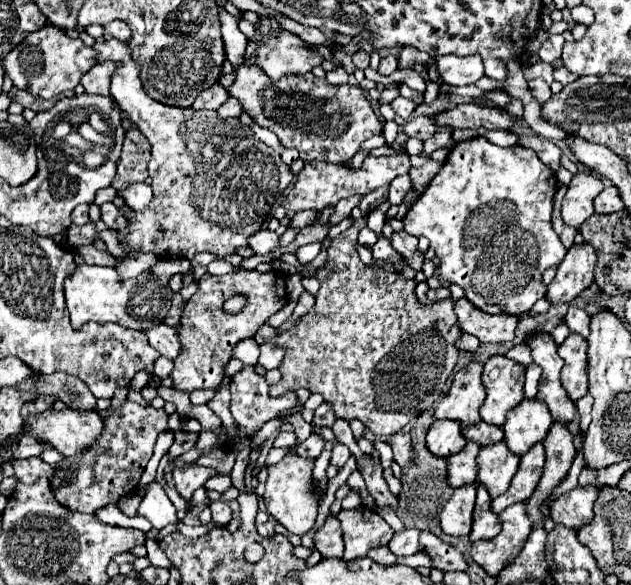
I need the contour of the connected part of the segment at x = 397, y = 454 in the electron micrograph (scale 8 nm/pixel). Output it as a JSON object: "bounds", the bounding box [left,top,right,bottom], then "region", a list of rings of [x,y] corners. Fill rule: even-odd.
{"bounds":[390,433,414,467],"region":[[[396,433],[390,439],[392,451],[394,451],[394,459],[400,467],[406,467],[410,463],[410,459],[414,457],[412,451],[412,443],[410,443],[410,433]]]}

